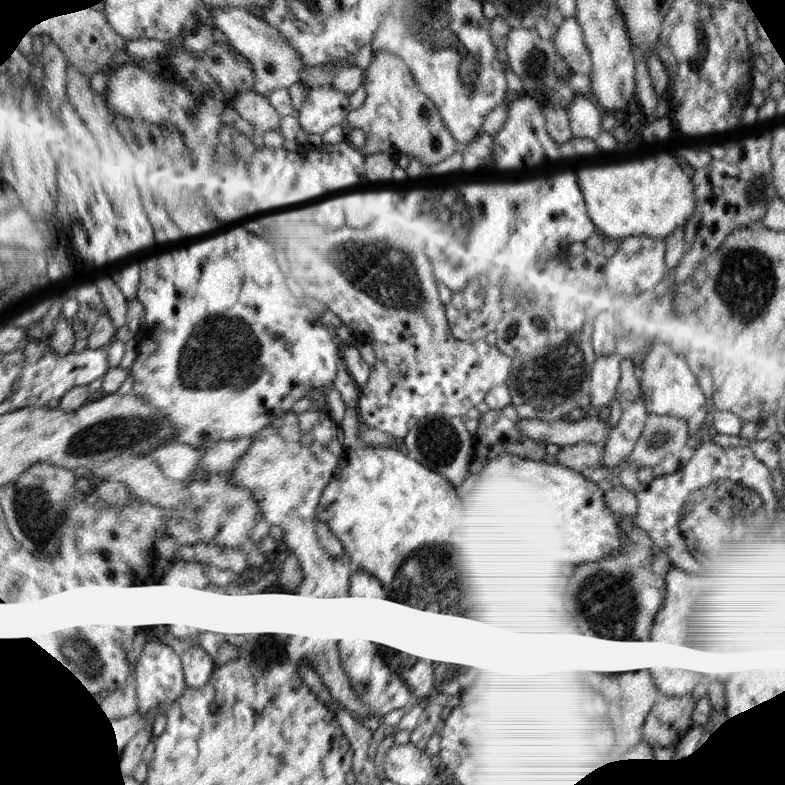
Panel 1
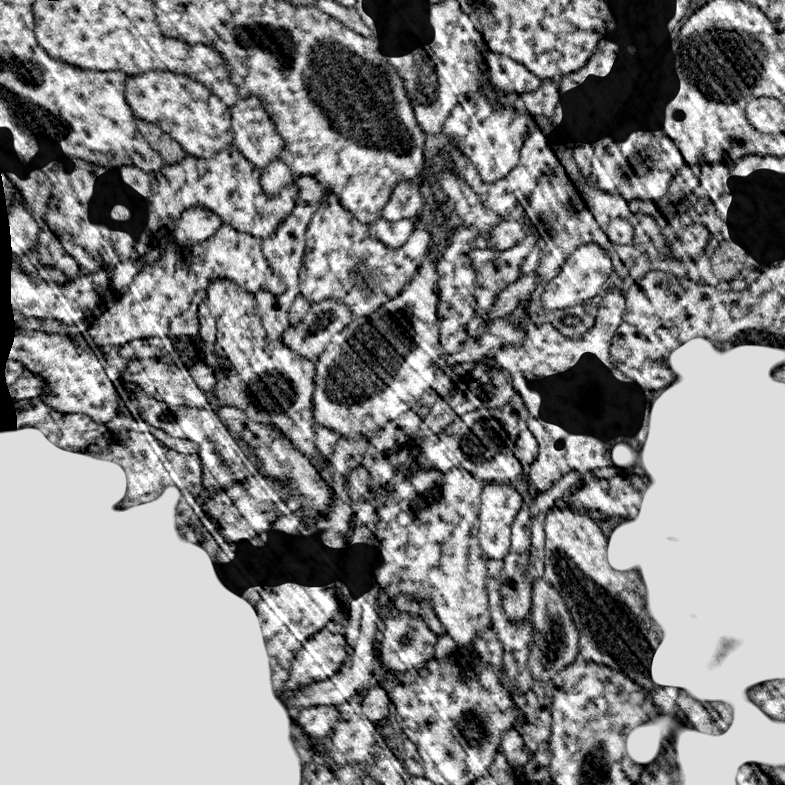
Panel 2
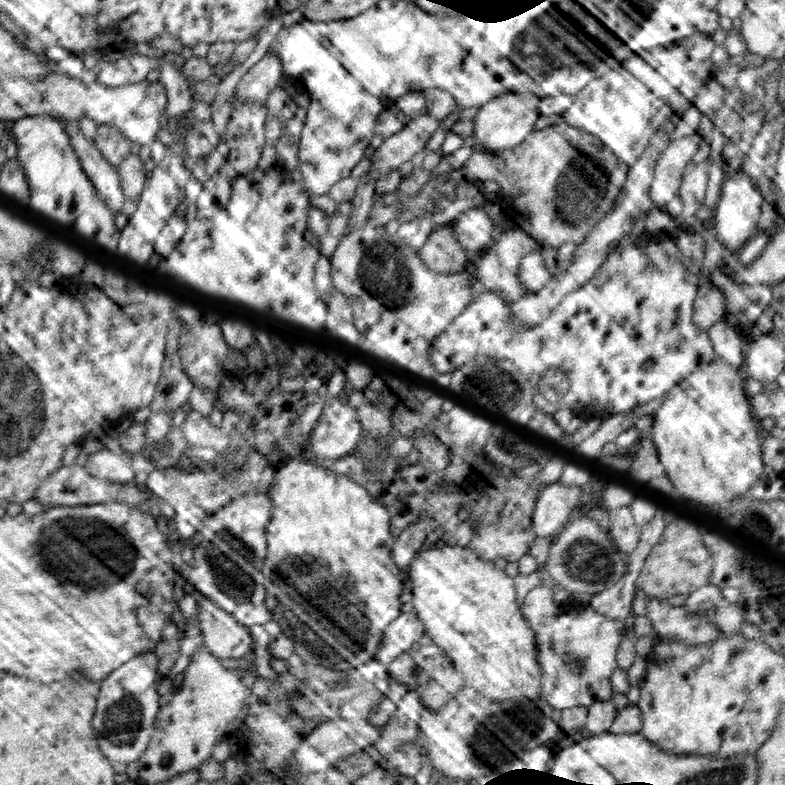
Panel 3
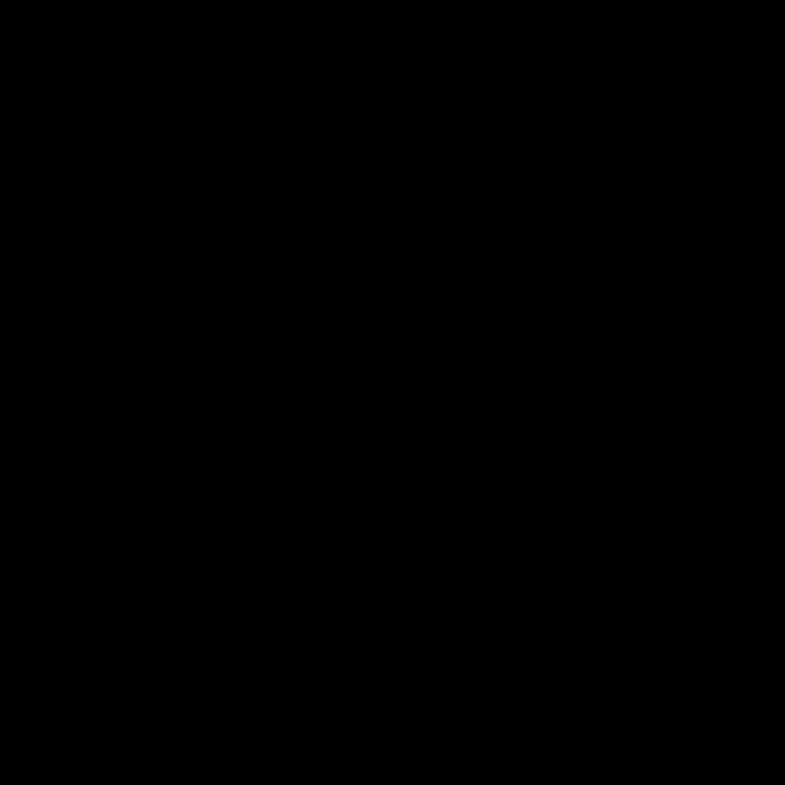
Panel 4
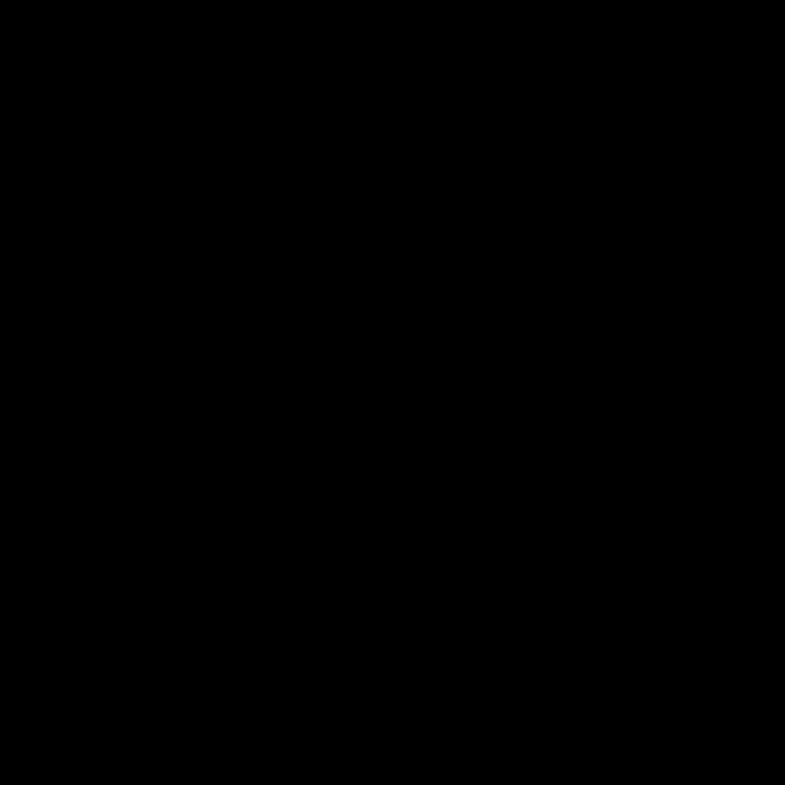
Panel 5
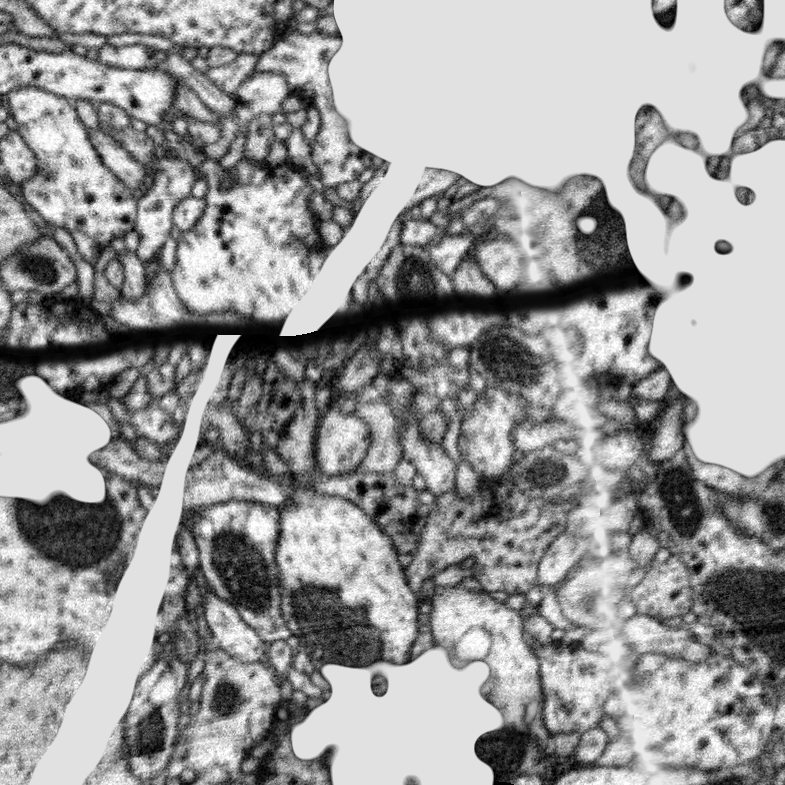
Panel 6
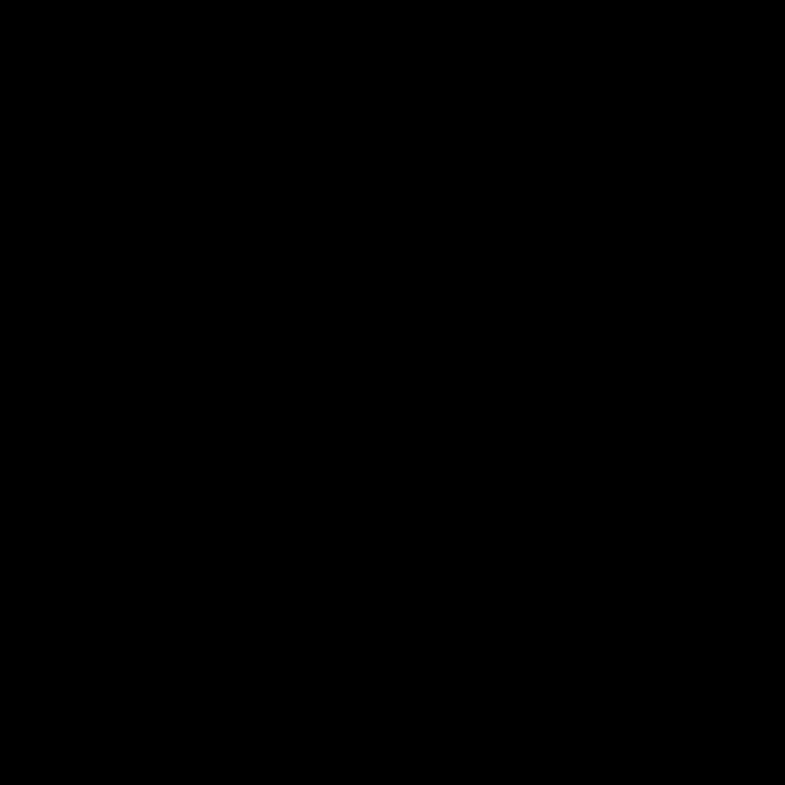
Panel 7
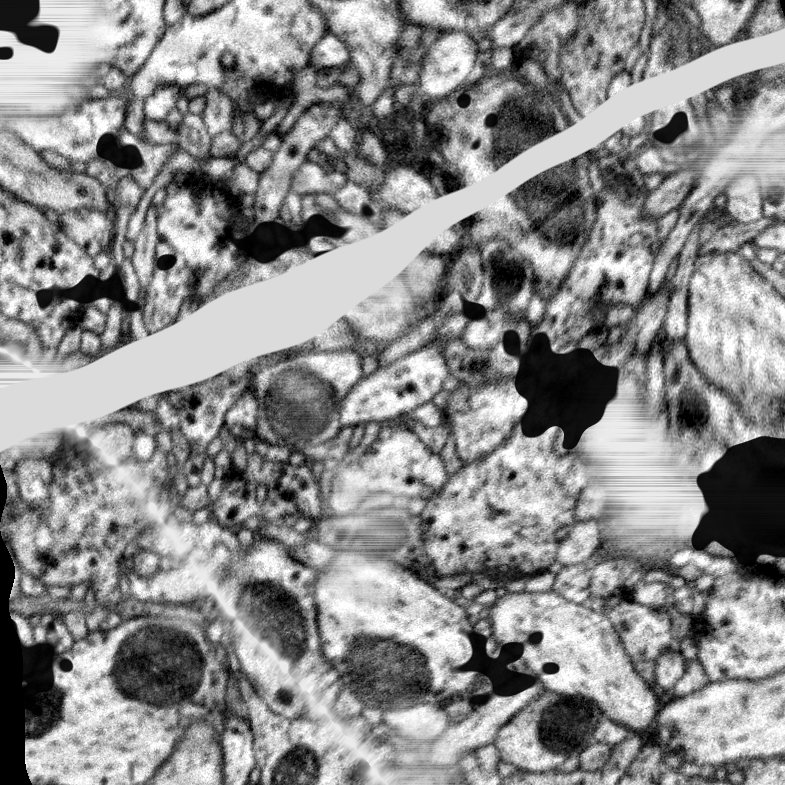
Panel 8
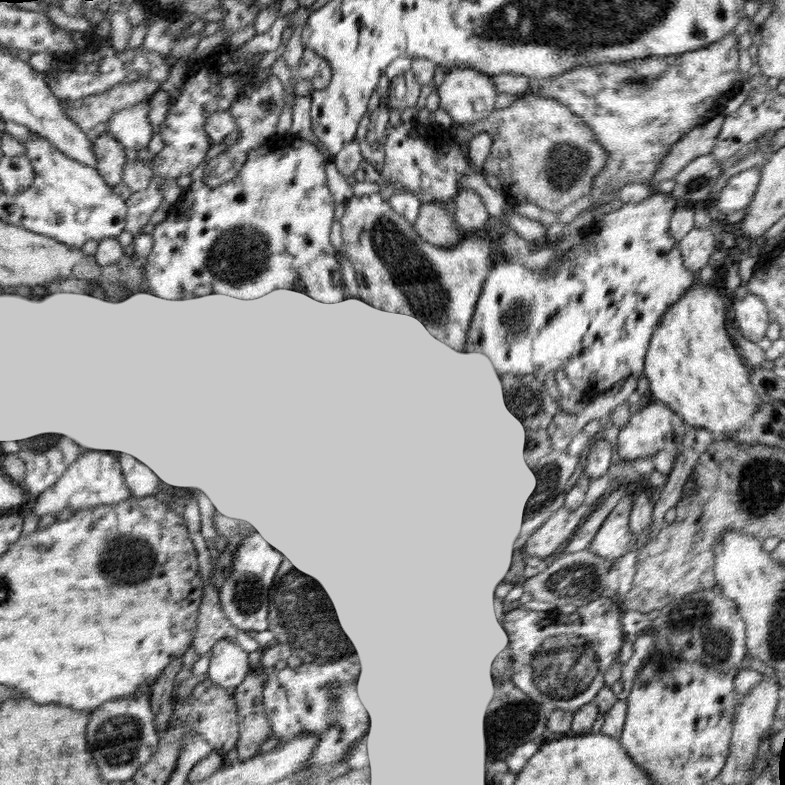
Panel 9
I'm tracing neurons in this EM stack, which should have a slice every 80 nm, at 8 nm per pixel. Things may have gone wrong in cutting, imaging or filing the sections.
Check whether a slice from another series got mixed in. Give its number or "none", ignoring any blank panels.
2

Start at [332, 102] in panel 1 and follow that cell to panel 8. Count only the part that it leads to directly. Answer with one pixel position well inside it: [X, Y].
[449, 63]

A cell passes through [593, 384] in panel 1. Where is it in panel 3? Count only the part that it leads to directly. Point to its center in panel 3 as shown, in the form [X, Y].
[554, 506]

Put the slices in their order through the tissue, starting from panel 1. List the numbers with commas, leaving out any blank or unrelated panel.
1, 9, 3, 6, 8

